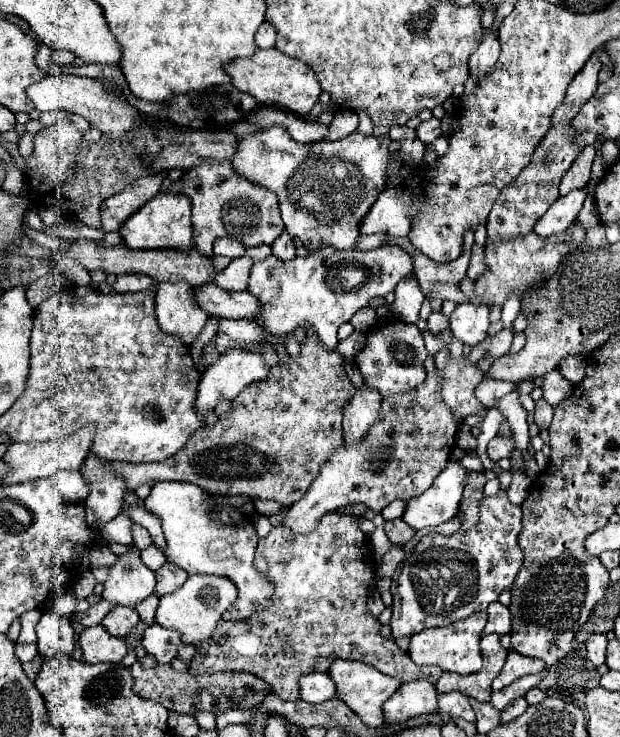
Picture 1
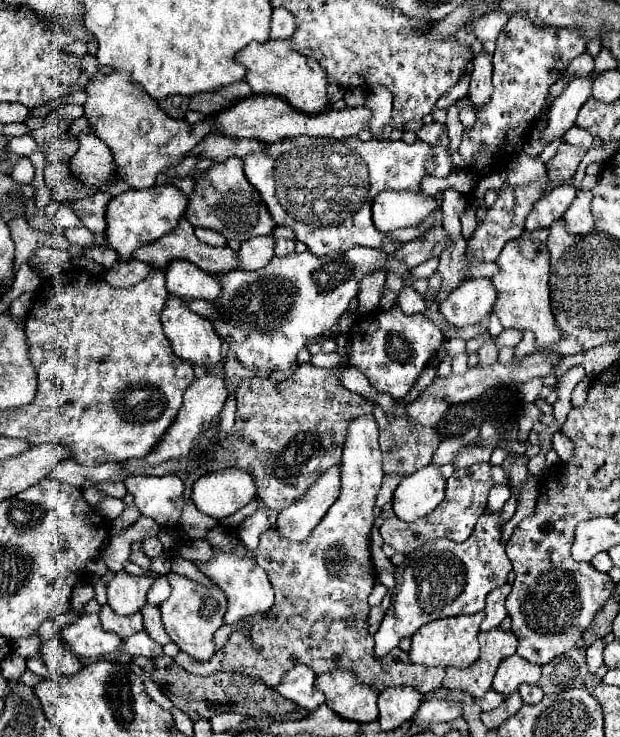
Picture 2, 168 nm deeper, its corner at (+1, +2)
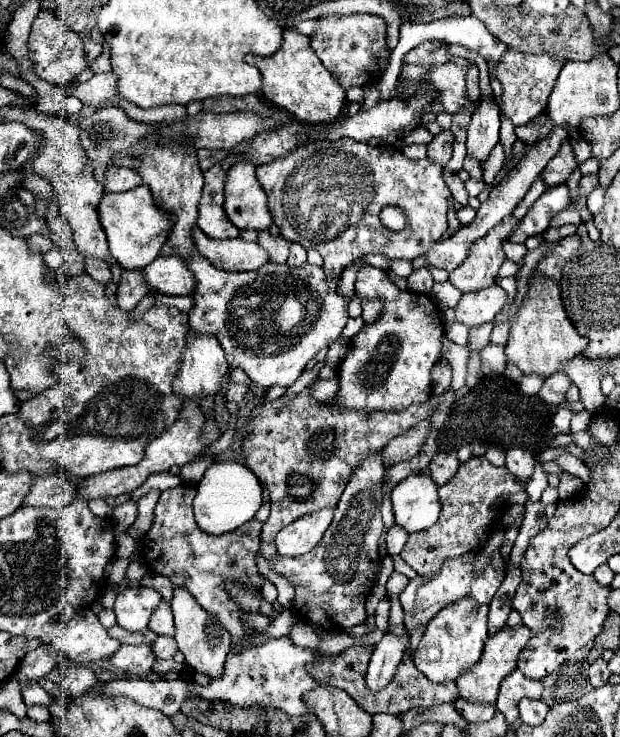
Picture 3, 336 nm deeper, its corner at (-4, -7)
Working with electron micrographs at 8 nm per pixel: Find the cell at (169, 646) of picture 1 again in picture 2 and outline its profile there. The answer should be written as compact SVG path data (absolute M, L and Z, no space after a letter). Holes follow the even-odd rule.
M145 630L133 634L131 638L123 640L123 650L129 656L147 656L147 658L157 658L163 656L161 644L157 644Z

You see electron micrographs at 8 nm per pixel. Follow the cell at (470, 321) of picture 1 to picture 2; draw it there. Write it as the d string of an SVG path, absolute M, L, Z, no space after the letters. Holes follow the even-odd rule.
M489 278L463 280L441 304L439 312L457 328L479 324L497 300L497 290Z

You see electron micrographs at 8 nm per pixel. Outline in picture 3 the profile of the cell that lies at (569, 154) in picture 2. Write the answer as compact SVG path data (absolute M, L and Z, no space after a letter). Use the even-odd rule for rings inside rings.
M564 141L564 145L560 147L560 151L556 153L556 157L542 171L542 177L544 177L546 185L556 187L556 185L566 183L576 169L578 169L578 161L574 157L574 151L572 151L570 143Z

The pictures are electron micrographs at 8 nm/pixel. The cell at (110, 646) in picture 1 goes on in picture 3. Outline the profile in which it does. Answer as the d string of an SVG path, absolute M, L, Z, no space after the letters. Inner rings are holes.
M82 609L78 615L74 615L74 619L70 619L70 623L66 623L58 635L58 647L70 661L86 665L96 659L112 657L120 643L108 637L106 629L90 609Z

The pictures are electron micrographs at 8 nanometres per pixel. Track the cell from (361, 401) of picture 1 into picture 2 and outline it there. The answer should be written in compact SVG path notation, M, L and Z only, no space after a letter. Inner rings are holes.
M363 414L355 418L349 424L345 448L343 448L343 460L341 460L341 494L335 500L335 504L329 508L325 518L317 524L317 528L309 534L305 542L289 542L281 538L281 534L273 528L265 530L261 534L259 546L257 546L257 564L267 572L269 582L275 590L275 606L277 606L277 618L271 620L269 616L255 624L251 630L237 630L231 634L229 642L213 656L211 662L197 662L185 652L179 652L175 656L175 662L185 668L191 674L197 676L209 676L215 672L239 672L261 678L267 686L277 686L287 670L291 670L297 664L309 666L315 674L331 672L333 668L349 670L357 676L359 682L371 686L377 692L383 692L391 686L413 686L425 692L433 692L441 686L445 668L427 668L421 664L413 664L409 660L407 652L395 648L384 658L373 656L373 636L369 634L367 614L369 604L367 596L373 590L375 584L375 570L371 564L371 552L369 552L369 532L373 528L373 508L375 500L381 488L383 480L383 468L381 468L381 448L379 448L379 428L373 414Z

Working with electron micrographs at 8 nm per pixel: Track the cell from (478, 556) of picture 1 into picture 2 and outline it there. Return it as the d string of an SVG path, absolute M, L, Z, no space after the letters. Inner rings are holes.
M481 514L467 542L457 544L441 538L419 546L405 558L401 566L403 582L395 588L392 605L375 632L375 658L383 658L389 650L397 648L403 638L413 636L413 632L427 622L483 610L487 594L503 586L509 572L511 562L501 542L499 514Z

